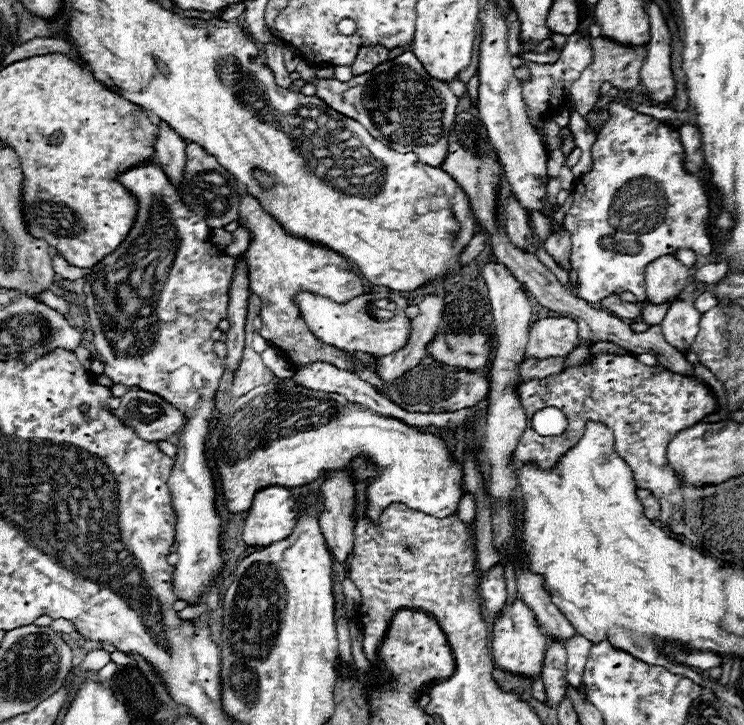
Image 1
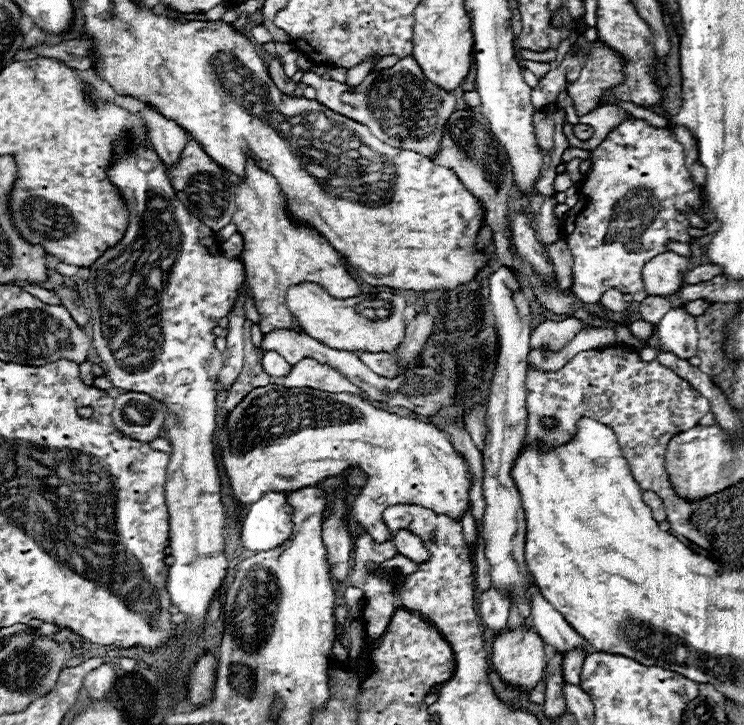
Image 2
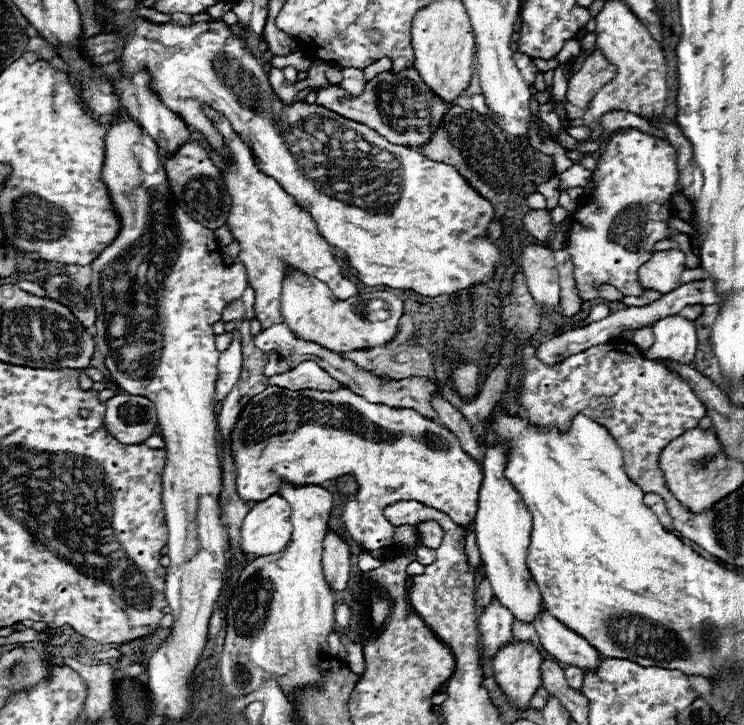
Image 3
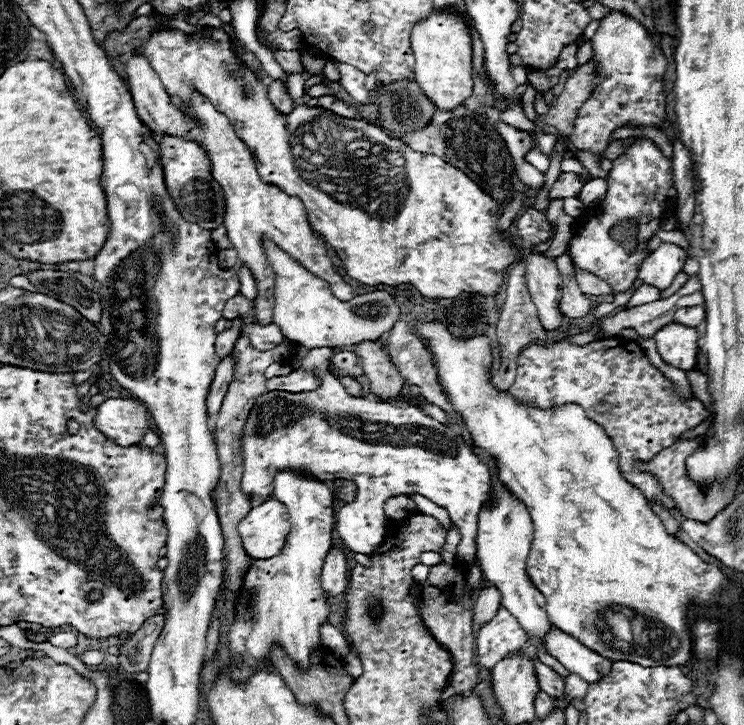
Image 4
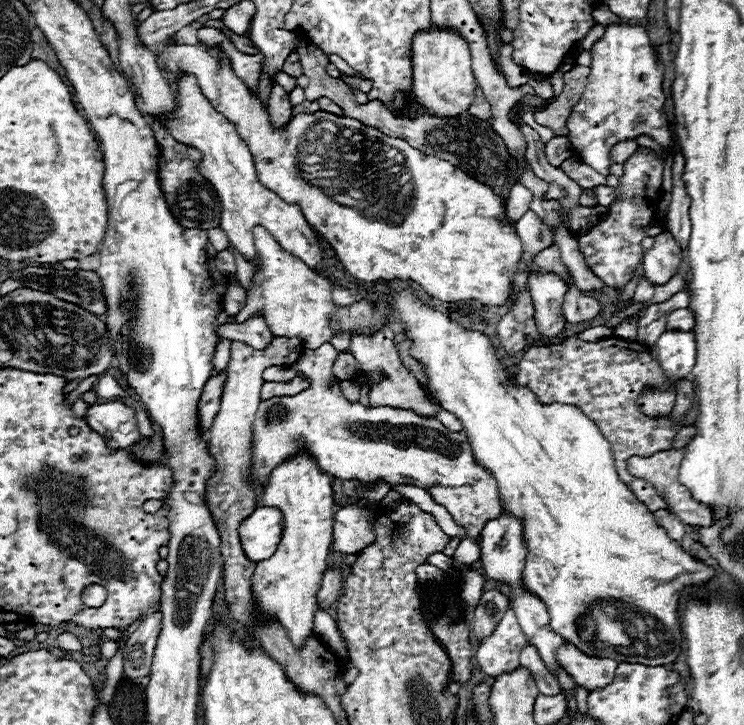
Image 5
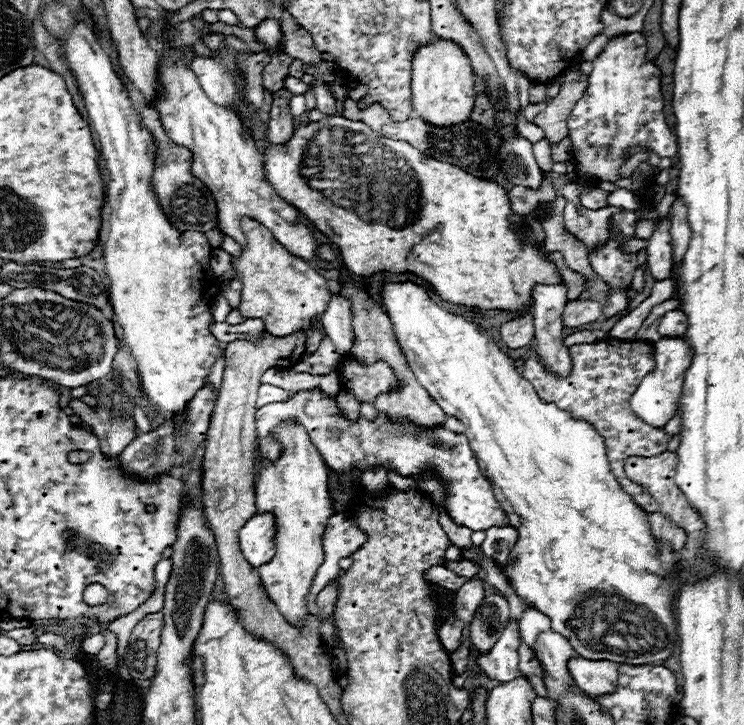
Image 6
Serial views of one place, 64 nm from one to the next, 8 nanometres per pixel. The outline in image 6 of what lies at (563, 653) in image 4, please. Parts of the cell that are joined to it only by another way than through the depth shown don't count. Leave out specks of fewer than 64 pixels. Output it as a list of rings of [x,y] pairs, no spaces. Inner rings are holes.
[[[576,658],[568,662],[572,668],[572,678],[576,680],[578,688],[584,688],[588,696],[602,696],[612,694],[618,684],[618,664],[610,660],[586,660]]]

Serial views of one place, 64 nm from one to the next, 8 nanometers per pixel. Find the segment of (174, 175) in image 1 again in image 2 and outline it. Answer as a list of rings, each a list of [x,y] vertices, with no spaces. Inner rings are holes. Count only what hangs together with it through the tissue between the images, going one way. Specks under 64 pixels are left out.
[[[144,104],[140,110],[144,124],[148,128],[148,138],[152,148],[158,152],[164,166],[172,166],[176,160],[180,160],[180,154],[184,146],[192,140],[182,126],[178,126],[174,120],[168,120],[162,116],[156,108]]]

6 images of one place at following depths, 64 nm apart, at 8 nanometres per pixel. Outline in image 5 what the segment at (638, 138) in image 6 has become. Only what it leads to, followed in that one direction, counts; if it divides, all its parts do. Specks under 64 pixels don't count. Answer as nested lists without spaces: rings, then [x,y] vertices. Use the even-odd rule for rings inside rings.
[[[612,24],[606,28],[604,38],[594,44],[592,68],[582,100],[568,118],[568,138],[580,162],[608,176],[612,164],[610,150],[618,142],[650,136],[664,152],[674,148],[664,112],[666,95],[662,92],[662,76],[664,66],[656,60],[656,52],[642,26]]]

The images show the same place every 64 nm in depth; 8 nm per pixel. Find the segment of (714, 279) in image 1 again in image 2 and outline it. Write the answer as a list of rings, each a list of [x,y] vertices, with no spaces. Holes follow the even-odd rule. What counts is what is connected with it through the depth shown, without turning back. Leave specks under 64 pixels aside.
[[[702,264],[702,266],[692,268],[692,270],[684,276],[684,282],[686,282],[686,284],[698,284],[698,282],[706,282],[706,280],[710,280],[710,278],[714,278],[714,276],[718,276],[718,274],[720,274],[720,268],[716,268],[716,266],[712,266],[712,264]]]

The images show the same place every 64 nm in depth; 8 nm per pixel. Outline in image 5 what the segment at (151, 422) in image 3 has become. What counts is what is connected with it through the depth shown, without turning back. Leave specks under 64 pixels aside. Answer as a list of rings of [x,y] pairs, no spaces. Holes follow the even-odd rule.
[[[122,402],[94,404],[84,418],[88,426],[106,440],[110,450],[122,450],[140,440],[134,410]]]

